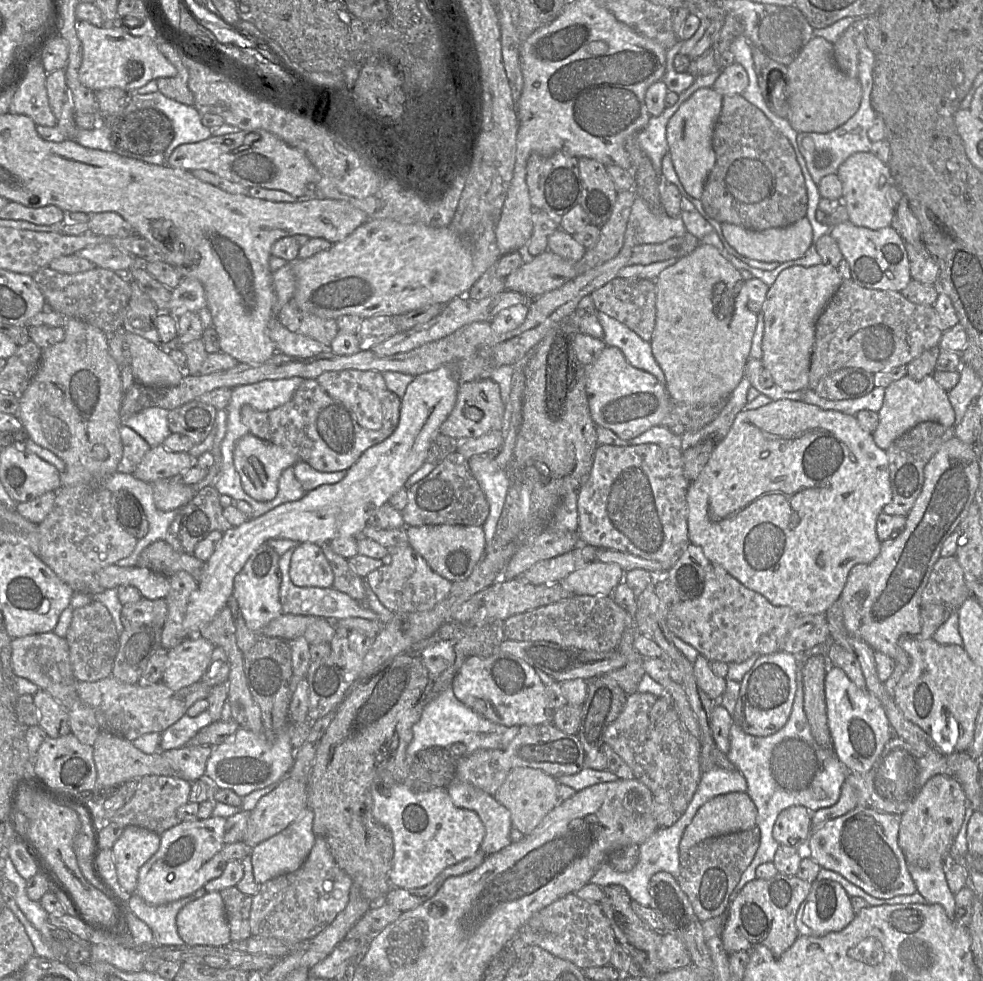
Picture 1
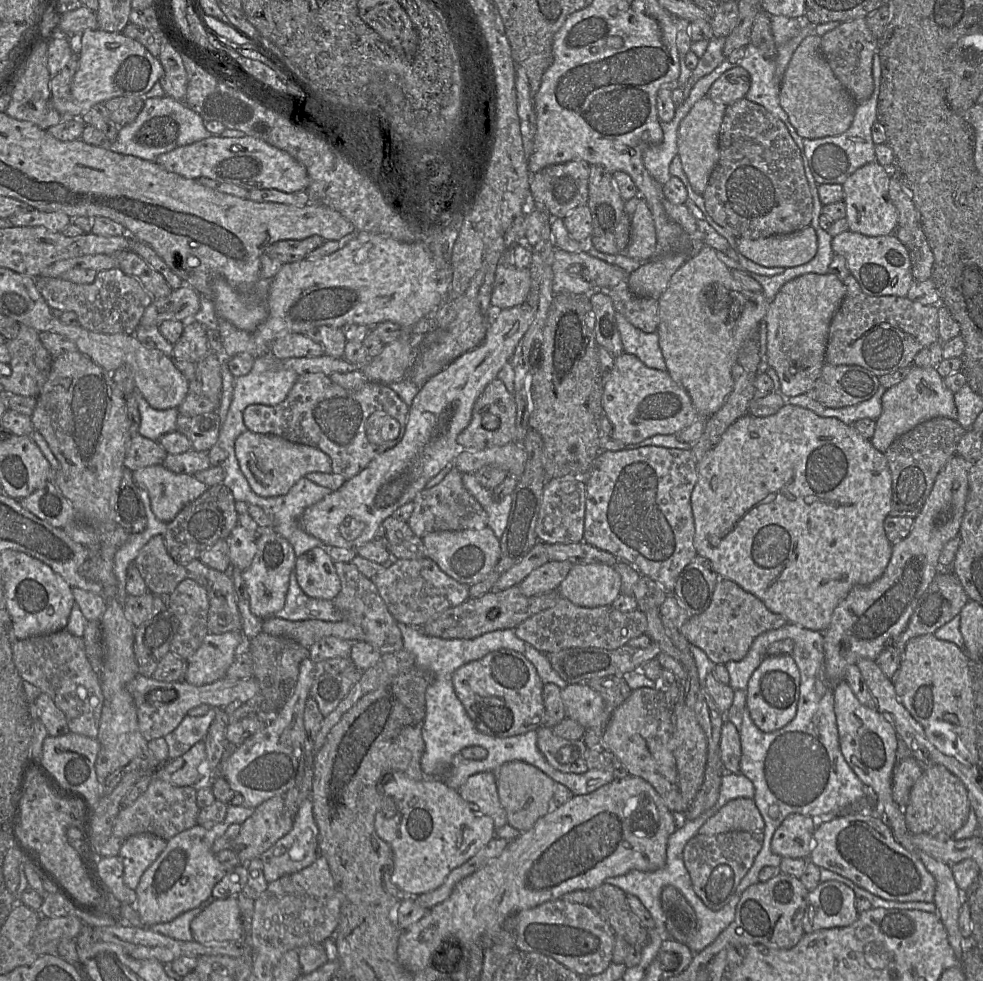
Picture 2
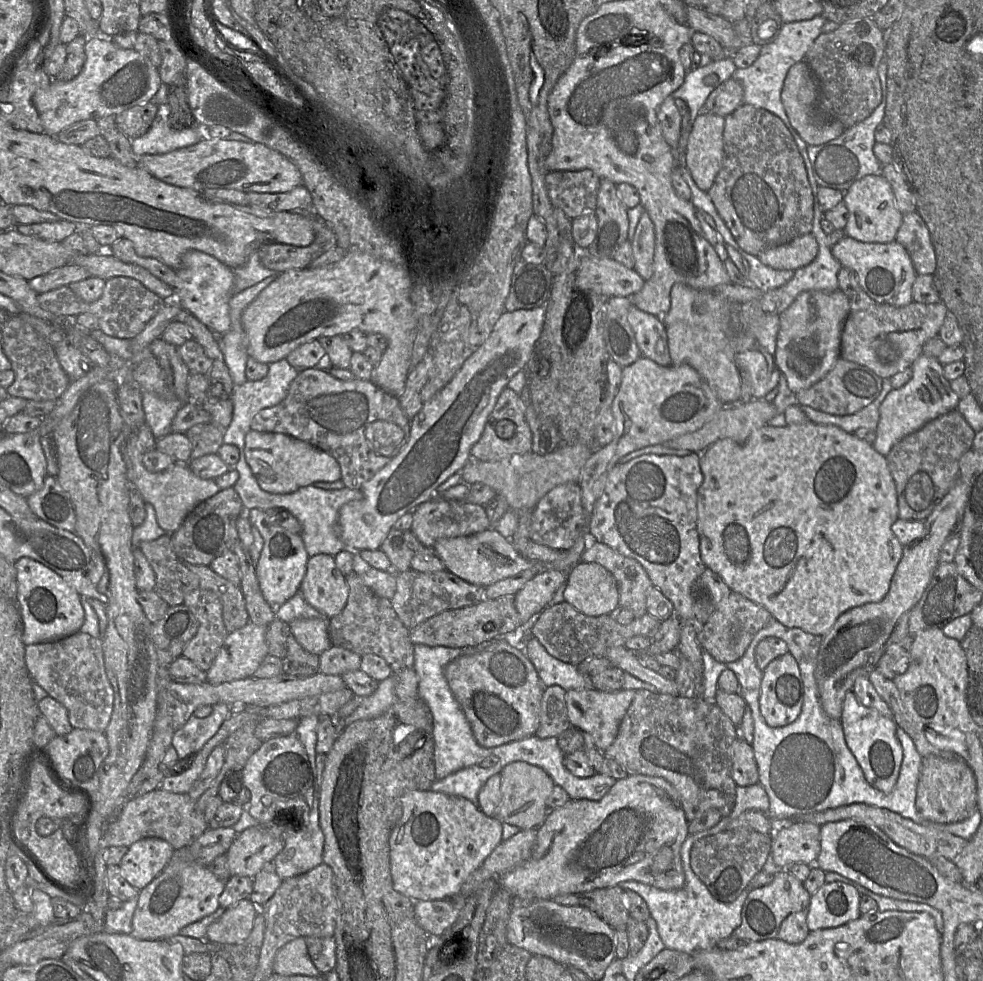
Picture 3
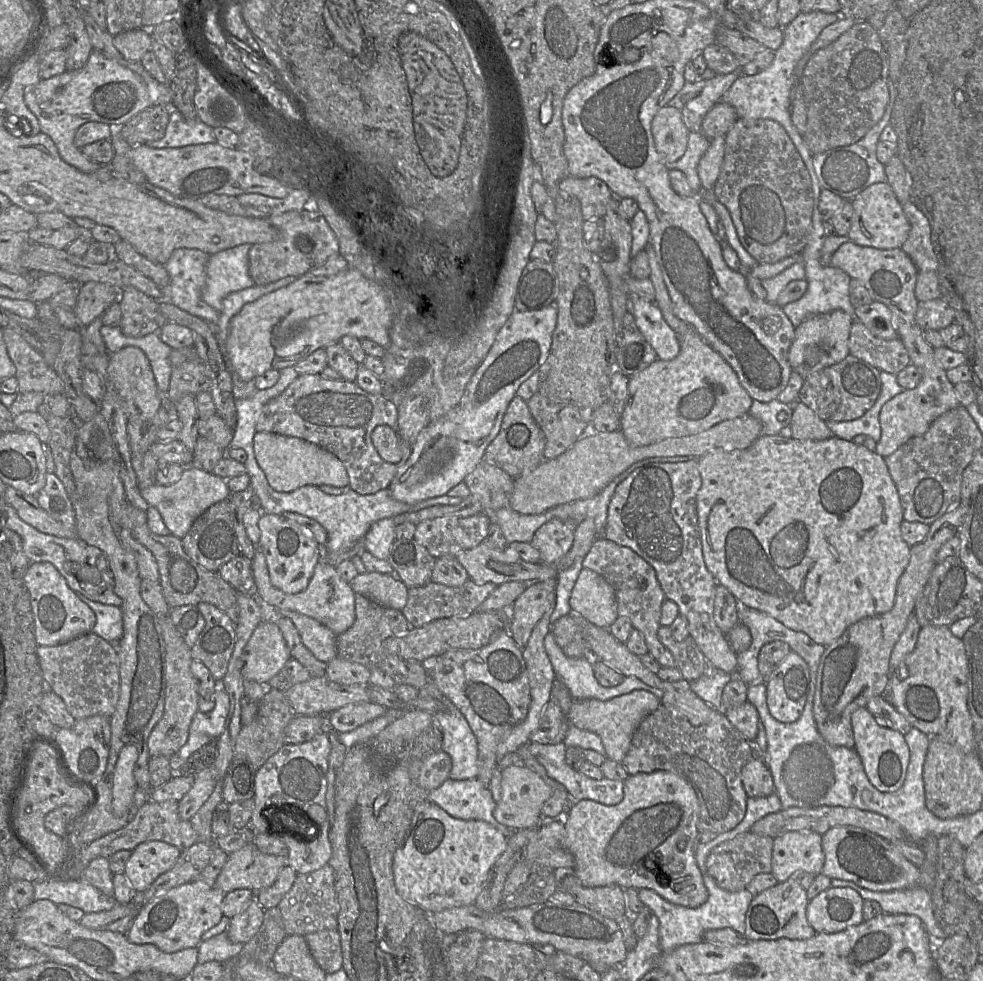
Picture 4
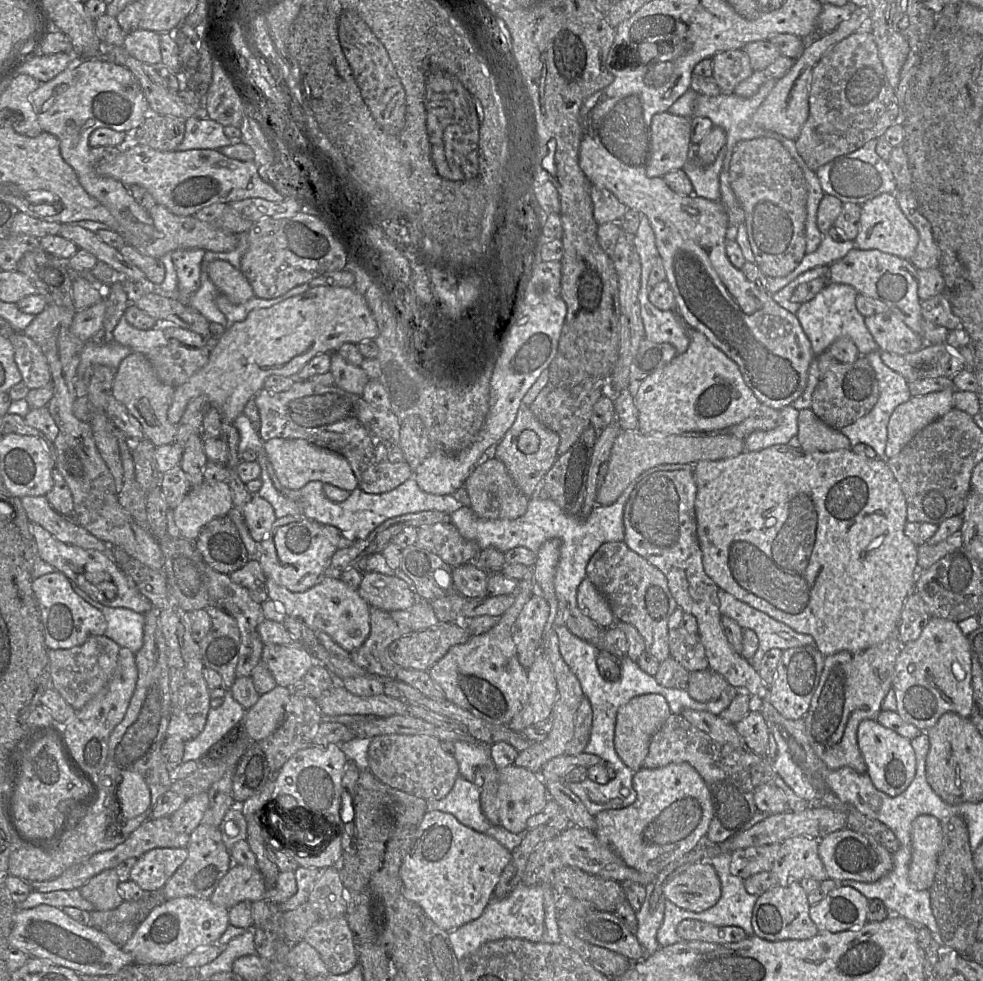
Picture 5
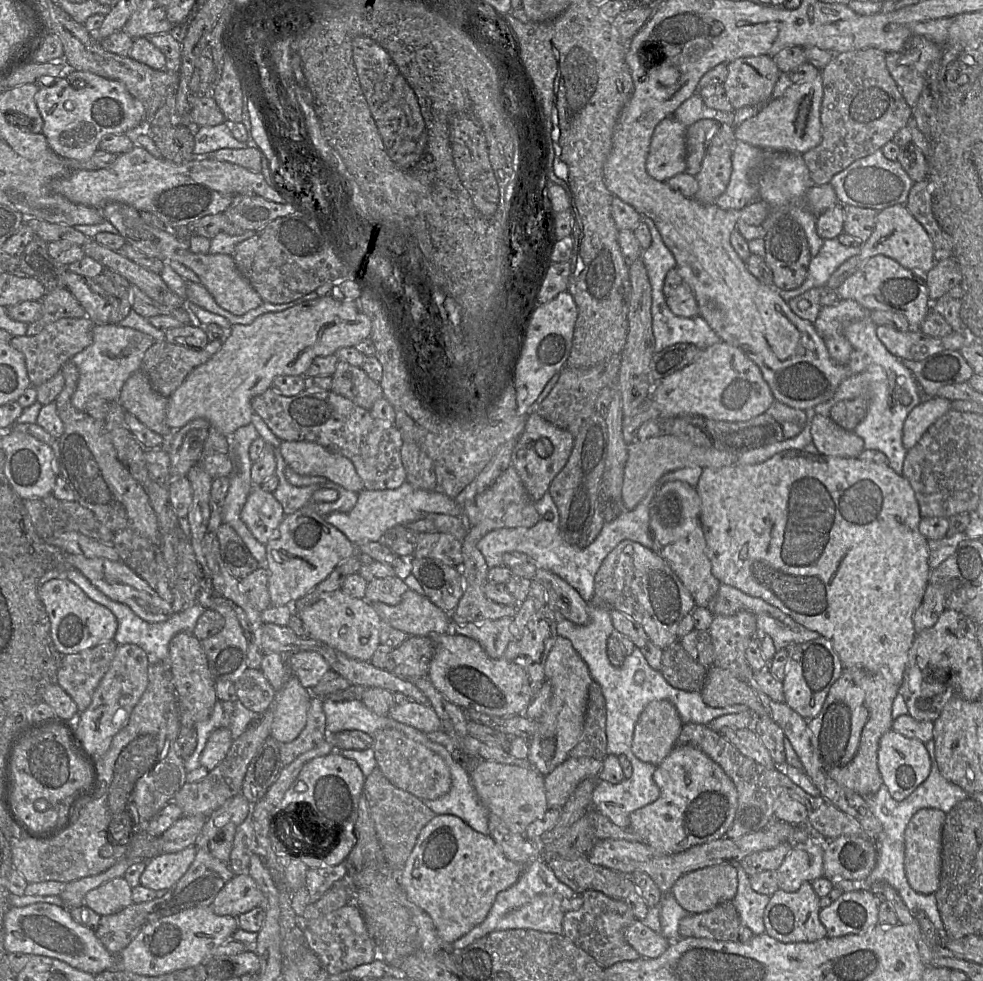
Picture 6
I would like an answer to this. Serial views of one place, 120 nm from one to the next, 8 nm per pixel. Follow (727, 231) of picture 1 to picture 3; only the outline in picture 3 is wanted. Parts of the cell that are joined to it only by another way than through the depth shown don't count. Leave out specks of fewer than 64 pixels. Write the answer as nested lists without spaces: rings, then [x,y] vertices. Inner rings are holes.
[[[809,233],[761,252],[757,257],[764,265],[773,269],[795,271],[810,264],[817,253],[818,243],[813,233]]]

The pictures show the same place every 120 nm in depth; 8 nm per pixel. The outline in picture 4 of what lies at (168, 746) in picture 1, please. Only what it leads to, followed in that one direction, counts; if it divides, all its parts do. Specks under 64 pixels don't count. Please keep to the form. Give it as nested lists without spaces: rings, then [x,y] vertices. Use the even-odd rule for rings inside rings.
[[[218,688],[213,696],[214,708],[208,713],[198,711],[191,722],[187,742],[179,749],[182,759],[200,749],[203,745],[216,740],[222,734],[230,709],[229,696],[223,688]]]

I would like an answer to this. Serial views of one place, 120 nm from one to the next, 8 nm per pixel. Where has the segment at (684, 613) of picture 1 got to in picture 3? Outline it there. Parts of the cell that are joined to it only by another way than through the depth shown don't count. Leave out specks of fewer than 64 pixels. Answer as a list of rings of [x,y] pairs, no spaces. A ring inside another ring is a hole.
[[[732,591],[718,603],[708,620],[698,626],[697,640],[715,660],[725,664],[734,662],[744,655],[757,632],[772,619],[775,618],[765,608]]]

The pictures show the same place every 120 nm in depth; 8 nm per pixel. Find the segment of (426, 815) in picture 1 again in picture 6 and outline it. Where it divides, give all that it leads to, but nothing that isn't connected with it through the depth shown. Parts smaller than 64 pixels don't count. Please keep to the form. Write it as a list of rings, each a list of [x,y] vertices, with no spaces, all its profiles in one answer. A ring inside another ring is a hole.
[[[436,815],[420,831],[398,883],[407,898],[431,917],[442,941],[453,944],[486,918],[497,895],[517,883],[525,867],[509,860],[489,834],[477,832],[455,815]]]

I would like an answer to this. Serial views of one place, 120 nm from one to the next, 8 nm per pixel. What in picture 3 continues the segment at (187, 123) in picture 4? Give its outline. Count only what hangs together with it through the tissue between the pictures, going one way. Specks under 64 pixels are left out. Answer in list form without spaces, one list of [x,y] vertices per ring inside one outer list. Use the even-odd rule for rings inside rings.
[[[158,114],[155,117],[150,129],[141,137],[131,140],[131,147],[134,154],[137,157],[142,157],[144,155],[154,155],[154,154],[165,154],[180,148],[189,147],[191,145],[197,144],[202,140],[202,135],[200,135],[194,128],[186,128],[181,131],[176,131],[169,126],[169,115],[167,121],[158,121]]]

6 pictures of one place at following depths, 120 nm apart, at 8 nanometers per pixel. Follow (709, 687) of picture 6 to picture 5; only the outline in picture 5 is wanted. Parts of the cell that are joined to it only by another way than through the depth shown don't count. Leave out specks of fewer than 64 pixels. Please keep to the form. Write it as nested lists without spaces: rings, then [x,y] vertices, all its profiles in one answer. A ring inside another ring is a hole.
[[[706,669],[690,672],[687,691],[698,702],[708,702],[718,699],[730,686],[723,676]]]

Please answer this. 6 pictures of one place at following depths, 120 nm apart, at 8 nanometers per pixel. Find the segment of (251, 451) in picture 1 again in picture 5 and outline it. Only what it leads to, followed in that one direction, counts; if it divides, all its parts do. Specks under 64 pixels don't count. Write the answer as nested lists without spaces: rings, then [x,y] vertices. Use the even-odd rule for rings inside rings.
[[[274,438],[264,442],[264,449],[279,483],[287,489],[298,490],[311,481],[331,484],[349,492],[358,488],[357,478],[348,460],[327,448],[304,439]]]

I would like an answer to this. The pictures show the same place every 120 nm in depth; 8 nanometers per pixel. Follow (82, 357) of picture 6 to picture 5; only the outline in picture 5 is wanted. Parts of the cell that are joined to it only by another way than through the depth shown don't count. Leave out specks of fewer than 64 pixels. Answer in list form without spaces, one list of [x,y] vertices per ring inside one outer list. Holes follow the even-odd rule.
[[[91,341],[85,342],[80,353],[80,364],[77,370],[75,387],[77,397],[87,396],[84,385],[84,372],[89,366],[100,364],[116,371],[121,361],[132,352],[131,348],[115,341],[105,345],[94,344]]]

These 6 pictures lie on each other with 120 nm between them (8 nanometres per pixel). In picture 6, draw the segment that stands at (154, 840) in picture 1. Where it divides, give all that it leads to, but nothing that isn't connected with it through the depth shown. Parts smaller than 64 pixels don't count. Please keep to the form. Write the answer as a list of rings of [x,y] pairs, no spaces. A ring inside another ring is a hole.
[[[191,845],[179,852],[151,858],[140,876],[140,884],[154,891],[169,890],[185,874],[195,855],[196,847]]]

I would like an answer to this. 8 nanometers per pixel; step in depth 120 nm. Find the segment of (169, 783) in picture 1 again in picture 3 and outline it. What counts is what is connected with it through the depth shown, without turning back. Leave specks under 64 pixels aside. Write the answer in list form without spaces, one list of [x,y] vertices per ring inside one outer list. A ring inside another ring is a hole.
[[[157,788],[126,802],[118,819],[106,825],[100,849],[111,846],[129,847],[143,838],[159,838],[170,843],[176,850],[193,843],[208,828],[204,814],[196,811],[196,801],[188,793],[173,793]]]

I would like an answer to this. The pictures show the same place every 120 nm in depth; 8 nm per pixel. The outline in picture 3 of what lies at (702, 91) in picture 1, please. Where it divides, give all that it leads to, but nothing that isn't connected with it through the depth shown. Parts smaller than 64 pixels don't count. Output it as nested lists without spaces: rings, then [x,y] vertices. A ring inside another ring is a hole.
[[[700,113],[693,122],[686,151],[686,167],[697,186],[707,192],[723,163],[725,117]]]

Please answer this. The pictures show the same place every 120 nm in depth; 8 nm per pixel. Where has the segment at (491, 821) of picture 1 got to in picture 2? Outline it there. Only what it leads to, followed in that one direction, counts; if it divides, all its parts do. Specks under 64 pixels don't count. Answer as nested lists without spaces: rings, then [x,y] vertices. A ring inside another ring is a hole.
[[[495,772],[471,775],[458,789],[460,796],[483,814],[491,817],[495,832],[507,823],[507,813],[500,803]]]

